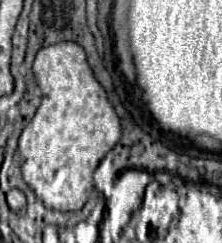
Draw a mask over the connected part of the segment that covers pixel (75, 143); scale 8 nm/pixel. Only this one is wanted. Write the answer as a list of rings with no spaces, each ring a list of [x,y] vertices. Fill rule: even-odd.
[[[77,43],[41,49],[33,61],[33,73],[43,99],[19,137],[23,181],[47,209],[79,211],[93,191],[93,171],[121,137],[121,123]]]

